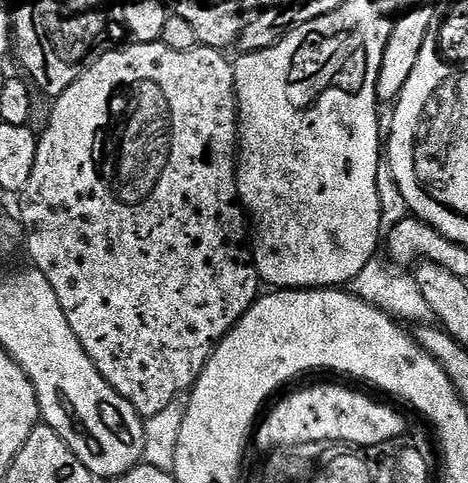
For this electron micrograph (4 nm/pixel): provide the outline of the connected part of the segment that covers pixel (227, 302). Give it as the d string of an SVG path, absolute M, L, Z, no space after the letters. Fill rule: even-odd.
M133 41L128 45L118 47L115 51L108 51L103 57L99 57L99 61L95 61L95 65L91 65L91 69L87 69L87 73L83 73L83 77L79 77L79 81L75 81L75 85L68 87L62 95L56 96L54 103L57 104L54 105L53 112L49 115L49 124L46 125L45 132L43 130L40 132L37 141L35 169L31 169L31 181L27 181L23 192L25 200L21 203L19 222L23 228L24 238L27 240L27 251L29 247L29 255L33 258L32 266L41 271L43 277L47 277L47 281L51 281L51 289L55 289L55 297L59 297L59 305L63 305L63 313L67 313L67 321L71 325L71 329L75 329L75 337L79 337L79 341L83 345L87 357L91 357L95 369L99 369L101 376L113 386L115 391L118 391L127 401L131 401L131 405L136 409L142 420L155 417L155 413L160 413L166 405L171 405L171 401L180 399L186 393L192 391L194 383L201 375L201 370L207 365L209 358L213 356L214 347L244 317L249 306L259 297L259 290L257 291L257 287L259 288L257 266L253 264L251 247L247 242L247 216L241 206L240 199L237 198L239 140L237 138L237 94L235 93L235 81L233 80L233 63L230 60L225 60L221 55L224 54L216 47L198 45L198 47L187 53L179 53L175 49L167 49L167 45L163 45L159 41L155 43Z

